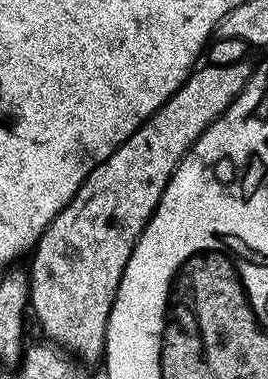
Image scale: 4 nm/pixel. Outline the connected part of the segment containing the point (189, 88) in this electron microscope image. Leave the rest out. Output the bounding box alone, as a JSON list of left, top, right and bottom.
[28,62,252,357]

